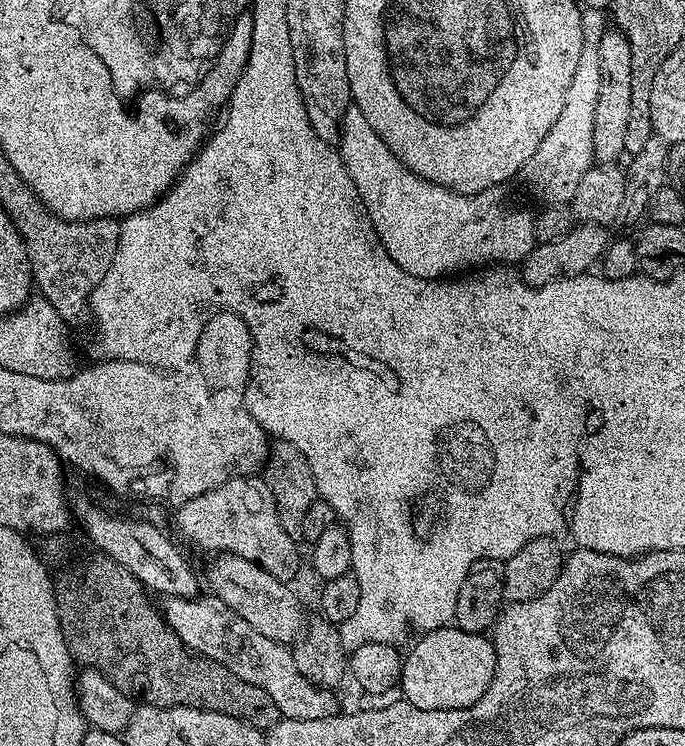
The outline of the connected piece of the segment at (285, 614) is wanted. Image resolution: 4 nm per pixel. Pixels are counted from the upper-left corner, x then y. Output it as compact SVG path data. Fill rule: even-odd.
M220 554L213 560L216 561L208 568L208 580L206 576L207 587L208 584L212 587L209 588L211 595L230 606L238 618L246 618L246 622L250 622L258 634L274 642L291 645L300 639L306 627L304 608L285 581L274 578L274 574L262 570L262 566L241 556Z

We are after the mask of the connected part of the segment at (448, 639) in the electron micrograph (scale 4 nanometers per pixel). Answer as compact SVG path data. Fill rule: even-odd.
M449 626L423 633L417 640L403 657L398 685L410 706L418 706L418 710L458 710L474 706L486 694L490 678L494 678L496 651L485 633Z

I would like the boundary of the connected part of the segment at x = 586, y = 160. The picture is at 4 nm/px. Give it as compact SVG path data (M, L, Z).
M584 8L581 11L582 18L582 54L578 58L578 70L570 82L570 90L566 90L564 109L560 117L550 126L550 134L542 138L538 150L525 162L522 169L522 180L528 183L528 188L543 203L548 206L564 206L572 201L578 190L578 182L582 182L582 174L586 174L594 167L594 106L598 102L598 85L602 79L602 66L598 66L598 42L602 42L602 34L606 31L604 24L605 13L598 8Z

